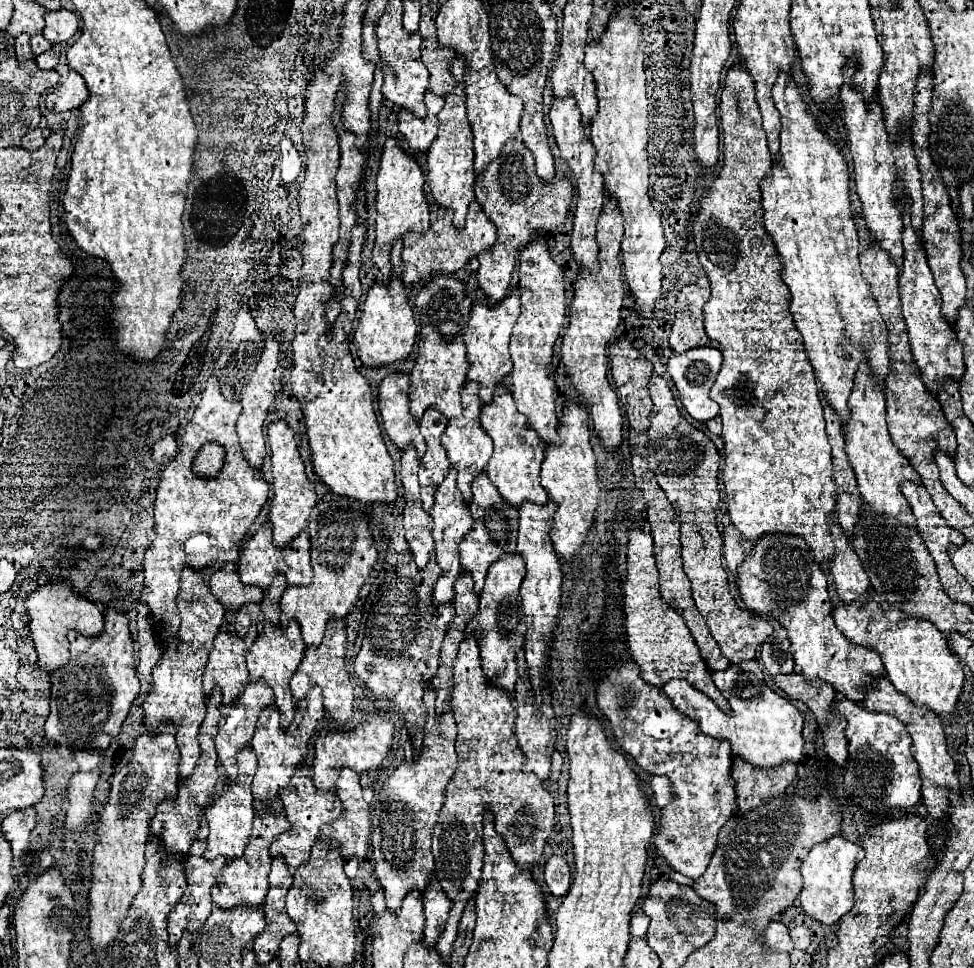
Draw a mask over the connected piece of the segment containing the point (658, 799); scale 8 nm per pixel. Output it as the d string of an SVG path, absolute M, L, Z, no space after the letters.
M653 776L651 778L653 798L655 798L655 804L659 808L663 808L669 802L669 798L673 798L673 788L671 786L673 786L673 782L669 778L665 778L665 776Z

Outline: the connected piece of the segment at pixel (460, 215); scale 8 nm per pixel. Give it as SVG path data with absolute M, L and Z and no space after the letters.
M457 56L451 66L451 76L455 80L455 88L451 94L445 98L445 106L439 112L439 134L431 148L427 150L427 182L431 188L431 194L435 202L441 208L453 210L453 226L461 228L465 224L465 214L469 202L475 198L473 196L473 186L475 186L475 172L473 172L473 138L471 138L471 128L467 126L467 116L465 116L465 86L463 86L463 70L465 70L465 58Z

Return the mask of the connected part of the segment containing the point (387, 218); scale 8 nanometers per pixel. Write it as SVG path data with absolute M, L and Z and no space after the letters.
M393 138L385 142L381 162L379 162L379 174L377 174L377 222L375 222L375 248L373 248L373 262L377 266L377 280L383 284L389 284L391 274L391 246L393 240L403 238L407 232L427 234L429 230L429 206L425 202L423 194L423 172L421 166L409 158Z

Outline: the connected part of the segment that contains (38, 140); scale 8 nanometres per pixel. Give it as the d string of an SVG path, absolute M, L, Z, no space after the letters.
M35 130L35 132L29 132L29 134L25 134L25 136L23 136L21 146L23 146L23 148L27 148L27 150L37 150L43 142L45 142L43 132L41 132L41 130Z

